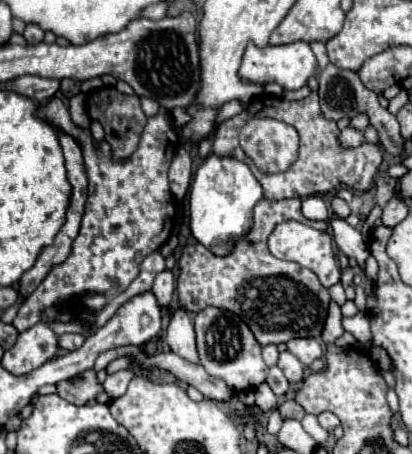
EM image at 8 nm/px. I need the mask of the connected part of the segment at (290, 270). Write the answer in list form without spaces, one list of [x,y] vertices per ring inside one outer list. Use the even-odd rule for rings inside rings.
[[[261,199],[255,205],[253,229],[235,243],[229,255],[213,255],[201,243],[185,245],[179,259],[177,277],[179,305],[189,313],[197,313],[207,305],[233,311],[249,325],[261,345],[279,345],[293,337],[319,337],[331,301],[329,291],[321,287],[317,275],[311,269],[275,259],[267,249],[267,237],[271,235],[273,227],[287,219],[299,219],[301,223],[305,221],[319,231],[327,231],[329,227],[327,223],[303,219],[299,213],[299,199]]]

